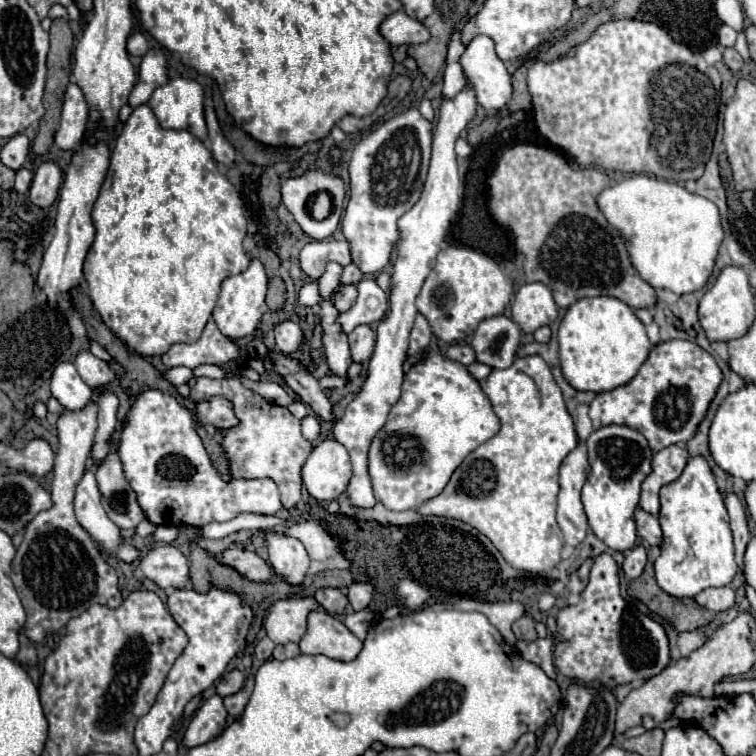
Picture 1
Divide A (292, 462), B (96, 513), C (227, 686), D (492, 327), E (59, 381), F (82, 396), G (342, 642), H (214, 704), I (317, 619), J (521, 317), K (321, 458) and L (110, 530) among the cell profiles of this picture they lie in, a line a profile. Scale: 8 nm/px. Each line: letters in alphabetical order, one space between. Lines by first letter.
A
B L
C
D
E F
G I
H
J
K

